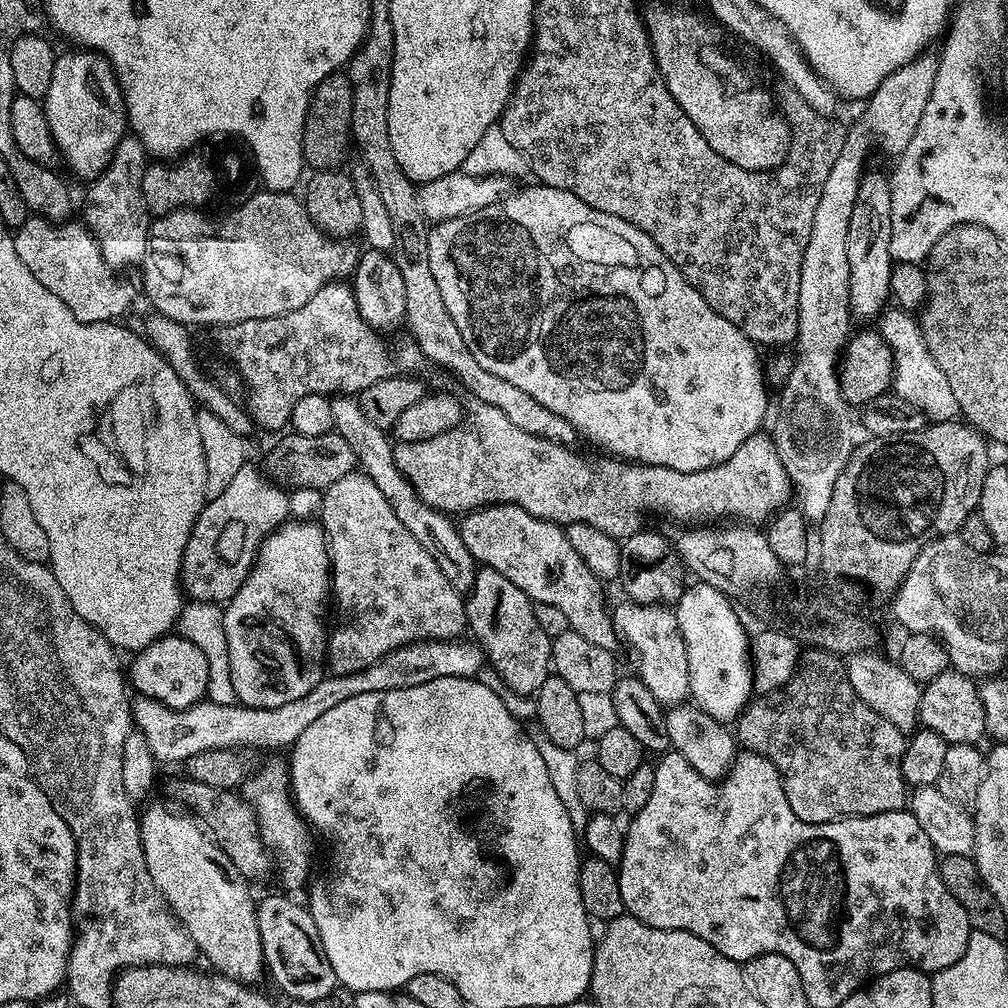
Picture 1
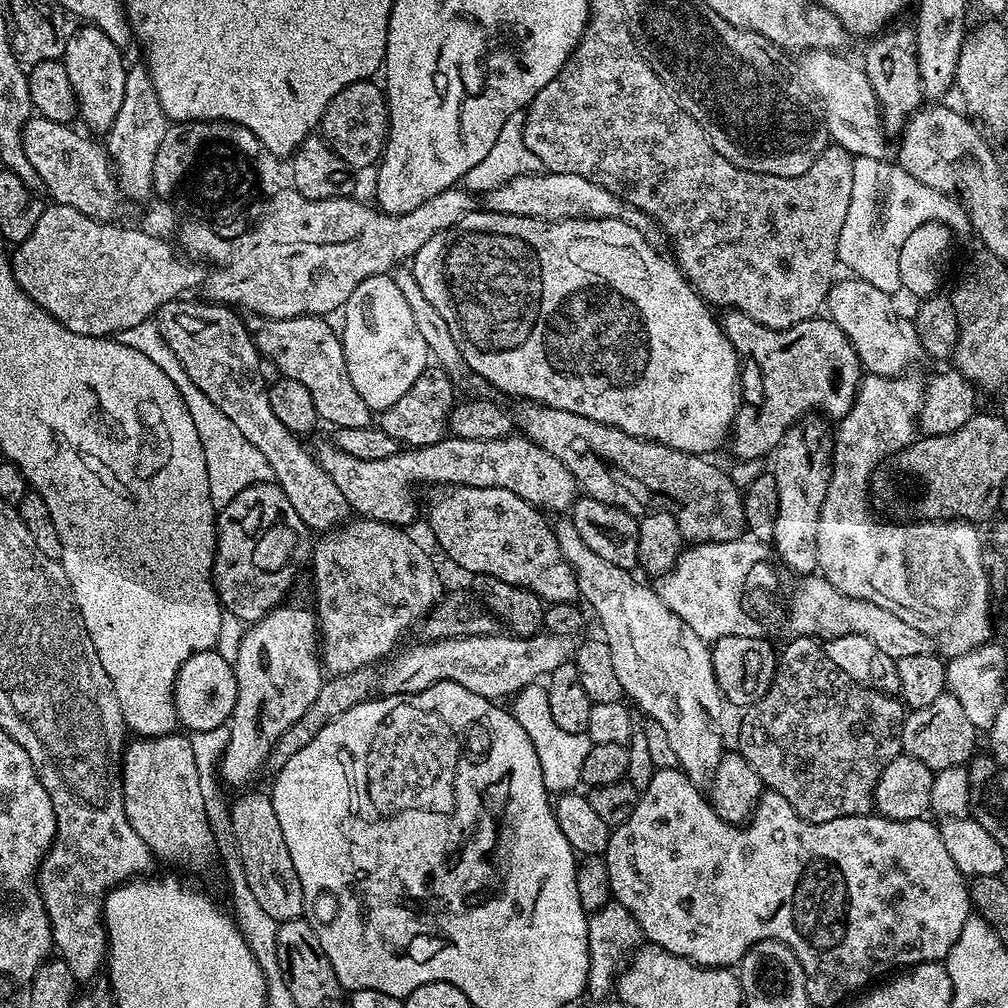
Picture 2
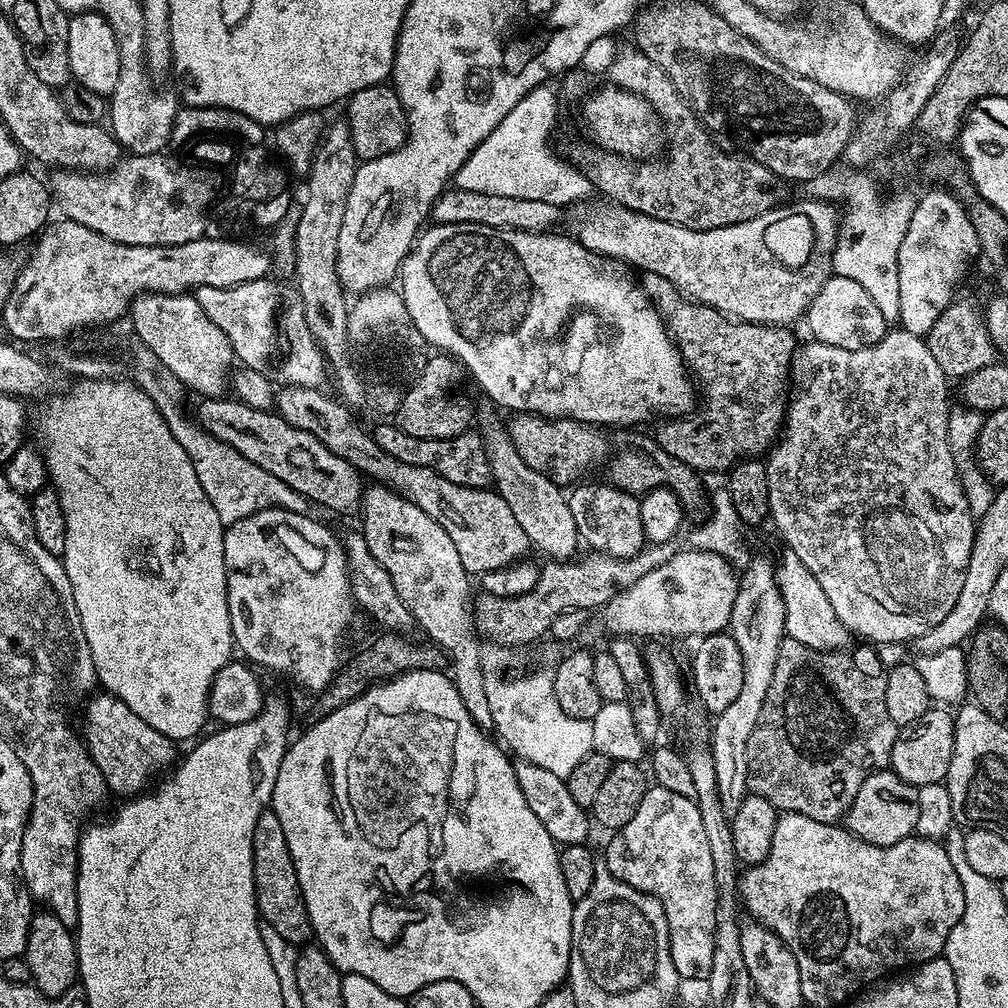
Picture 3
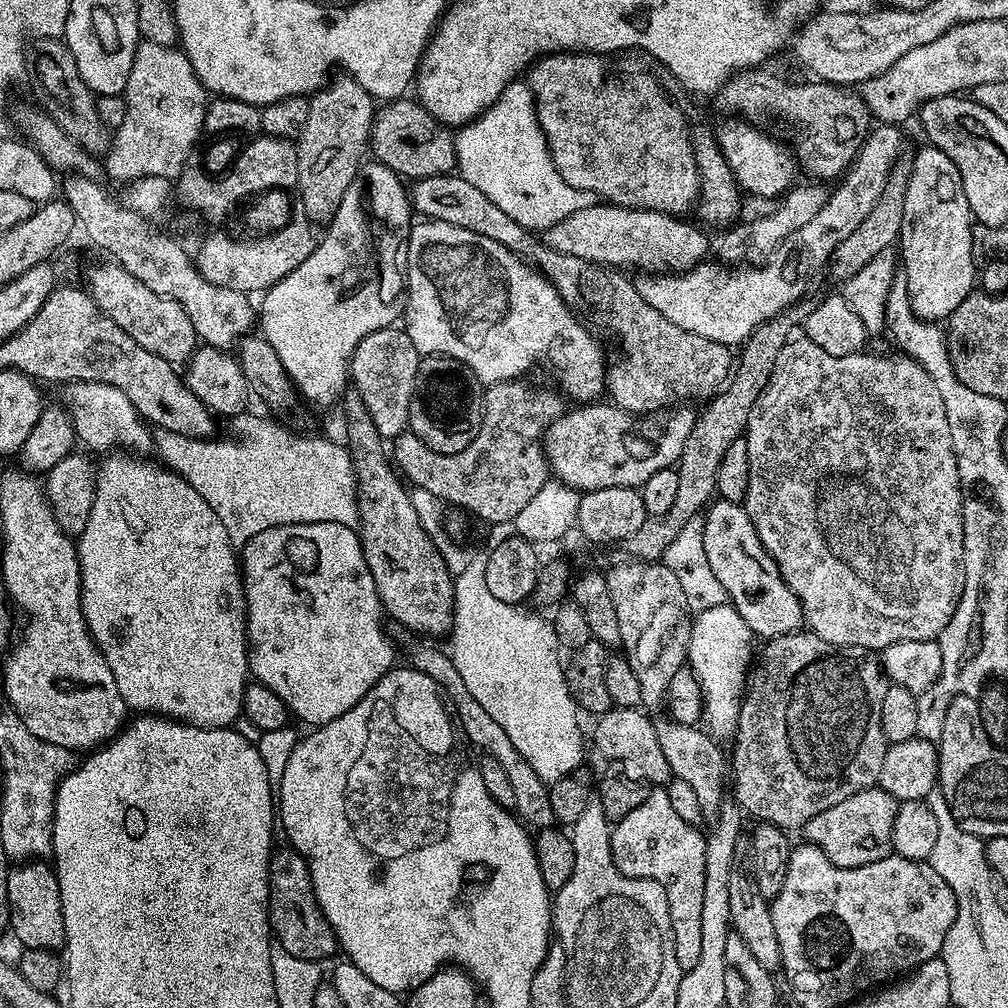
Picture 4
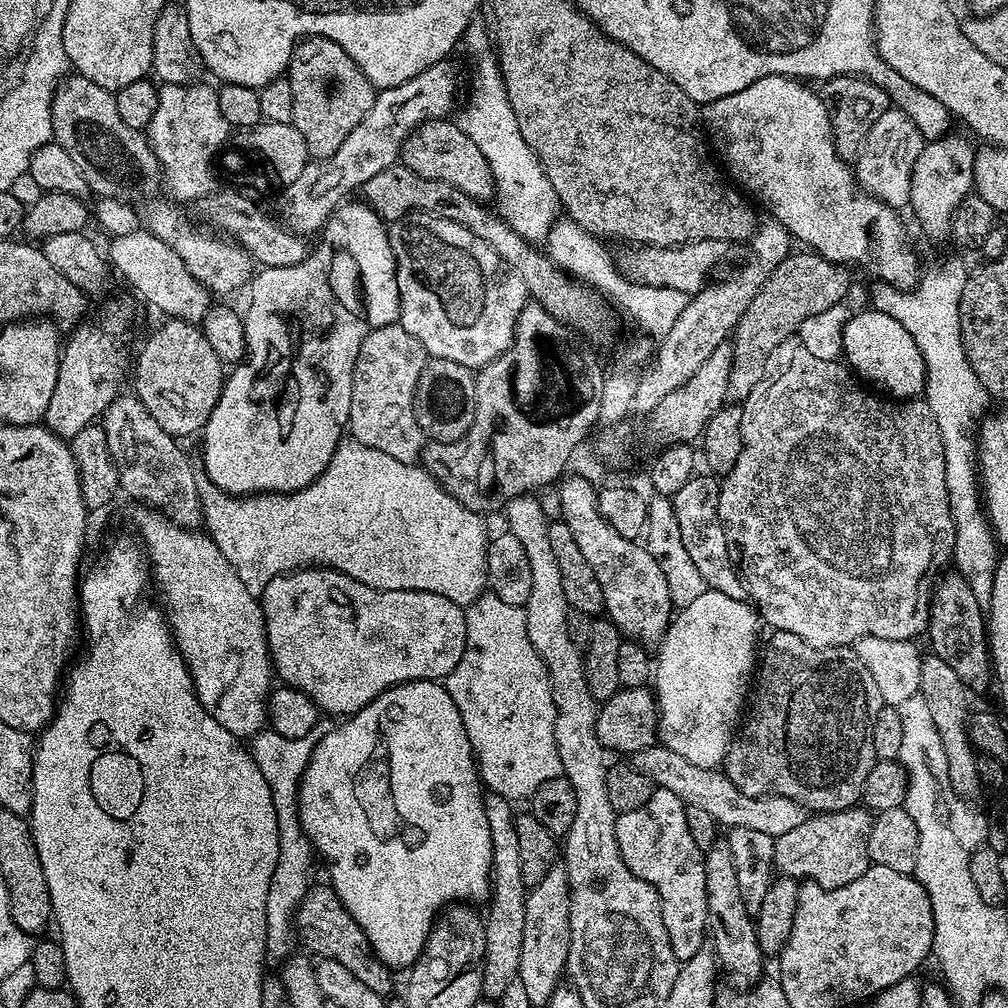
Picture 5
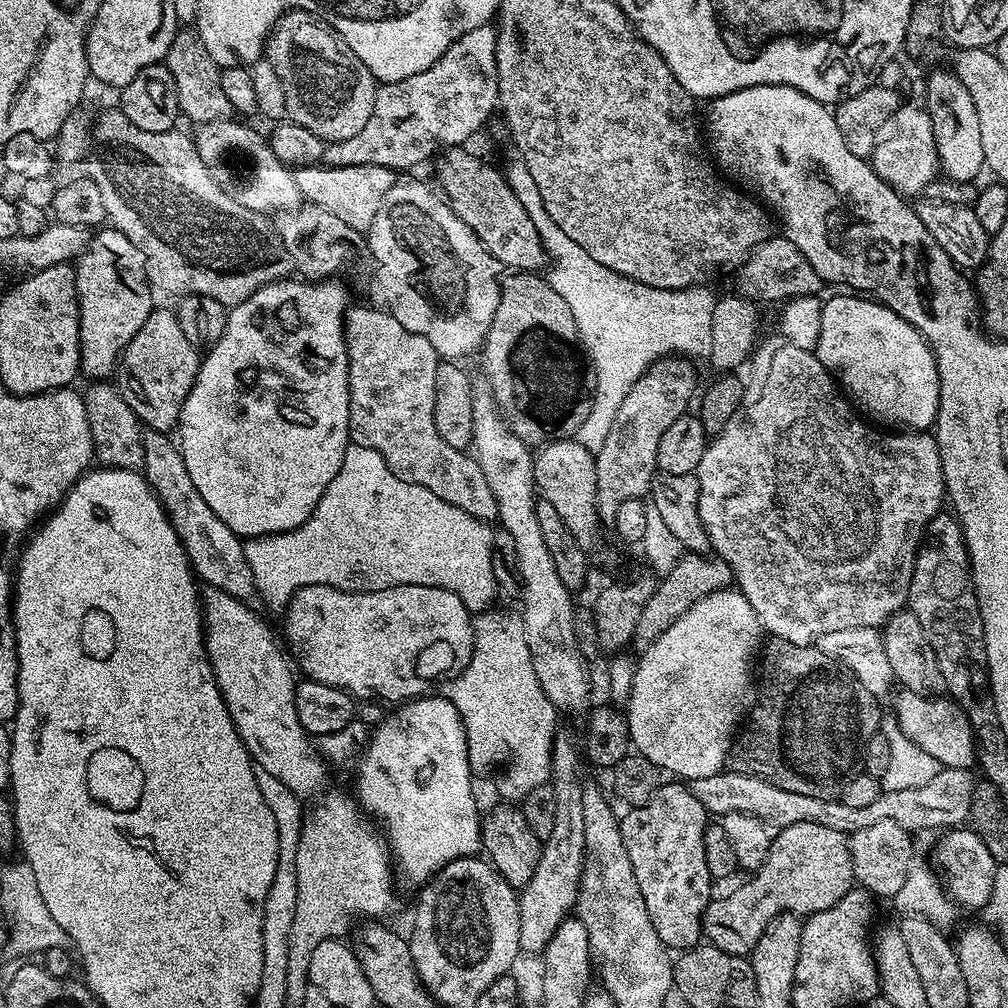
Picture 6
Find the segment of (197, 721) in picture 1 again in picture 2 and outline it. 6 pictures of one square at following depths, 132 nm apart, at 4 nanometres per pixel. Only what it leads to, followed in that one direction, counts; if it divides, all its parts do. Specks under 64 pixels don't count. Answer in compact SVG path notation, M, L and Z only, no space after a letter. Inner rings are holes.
M495 632L486 636L420 642L420 645L408 648L398 656L393 655L385 663L387 666L377 679L377 689L383 696L400 696L421 693L440 681L452 681L474 694L500 700L502 696L511 697L531 687L539 681L536 679L543 679L558 666L569 663L578 647L575 637L568 635L545 632L530 637L500 635Z

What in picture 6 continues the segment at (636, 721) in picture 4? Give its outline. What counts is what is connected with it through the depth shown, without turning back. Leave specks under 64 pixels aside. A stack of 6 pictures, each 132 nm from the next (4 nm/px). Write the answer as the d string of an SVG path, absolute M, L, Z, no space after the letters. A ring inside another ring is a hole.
M941 767L936 776L921 788L881 791L880 796L870 802L870 806L846 806L840 798L814 798L810 794L794 794L757 776L738 774L731 770L719 772L710 778L693 780L690 787L694 798L698 798L706 811L716 818L722 818L731 812L745 812L776 825L777 829L794 826L798 822L818 822L818 826L830 826L830 830L845 834L862 830L862 826L874 826L874 822L889 820L898 822L898 826L908 832L919 834L923 828L951 830L968 820L970 798L974 794L972 774L966 768Z

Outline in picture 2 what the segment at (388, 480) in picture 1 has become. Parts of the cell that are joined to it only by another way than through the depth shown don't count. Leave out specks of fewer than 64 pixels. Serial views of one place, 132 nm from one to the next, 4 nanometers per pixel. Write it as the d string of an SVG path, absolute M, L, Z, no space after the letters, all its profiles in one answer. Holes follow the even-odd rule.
M295 316L289 320L253 319L250 324L252 340L265 361L272 360L277 373L294 378L310 390L314 398L314 410L321 421L337 428L366 428L373 423L374 413L362 402L354 382L350 382L350 370L346 370L344 341L319 316Z

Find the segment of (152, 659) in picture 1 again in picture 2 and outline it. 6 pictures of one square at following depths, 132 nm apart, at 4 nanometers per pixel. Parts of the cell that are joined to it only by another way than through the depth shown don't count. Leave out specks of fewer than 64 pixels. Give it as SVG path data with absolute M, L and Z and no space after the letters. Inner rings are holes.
M217 650L199 652L186 658L172 684L172 701L181 729L189 728L184 729L189 733L212 732L220 727L223 729L231 721L232 711L238 702L238 682L233 661Z

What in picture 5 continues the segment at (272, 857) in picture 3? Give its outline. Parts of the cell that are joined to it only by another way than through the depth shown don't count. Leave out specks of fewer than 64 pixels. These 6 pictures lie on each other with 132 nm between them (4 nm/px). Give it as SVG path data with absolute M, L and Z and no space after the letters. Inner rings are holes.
M313 883L307 894L300 899L294 913L294 927L301 949L309 948L304 950L321 960L339 962L341 966L346 966L346 970L350 970L350 974L354 974L354 978L366 982L366 986L370 986L374 994L382 997L389 995L394 976L393 969L379 960L372 947L368 945L366 934L360 929L358 922L350 918L346 906L342 906L338 894L327 883Z

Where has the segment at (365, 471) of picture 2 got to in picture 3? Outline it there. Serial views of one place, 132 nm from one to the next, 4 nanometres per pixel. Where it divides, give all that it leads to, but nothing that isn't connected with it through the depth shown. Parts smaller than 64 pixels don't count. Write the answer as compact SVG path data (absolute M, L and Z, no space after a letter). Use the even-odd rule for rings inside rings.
M204 398L199 403L194 416L205 432L238 450L244 458L254 462L254 466L262 466L262 470L286 482L290 490L302 494L305 500L313 505L321 504L332 512L352 512L361 507L366 487L362 473L346 462L346 458L338 458L338 454L318 442L314 434L306 434L306 430L298 430L279 415L251 408L235 398Z

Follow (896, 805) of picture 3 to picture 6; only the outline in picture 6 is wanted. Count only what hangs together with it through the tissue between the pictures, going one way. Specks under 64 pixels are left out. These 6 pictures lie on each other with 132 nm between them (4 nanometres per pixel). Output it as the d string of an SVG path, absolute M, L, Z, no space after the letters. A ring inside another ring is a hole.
M798 822L794 826L779 829L762 866L757 872L751 873L749 880L752 881L734 889L721 900L709 900L708 909L704 911L704 936L712 938L716 928L725 928L736 936L730 937L728 944L723 945L724 952L735 956L748 956L758 938L762 936L762 930L766 930L766 926L775 916L780 916L783 912L793 912L795 916L807 918L815 912L830 910L830 906L834 906L854 888L854 866L848 841L849 837L845 833L830 830L830 826L818 826L818 822Z

